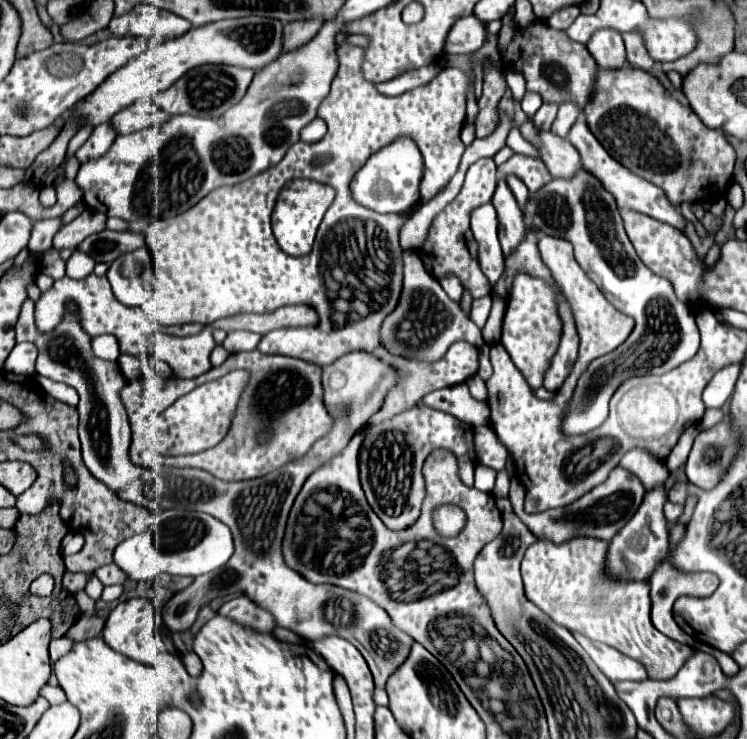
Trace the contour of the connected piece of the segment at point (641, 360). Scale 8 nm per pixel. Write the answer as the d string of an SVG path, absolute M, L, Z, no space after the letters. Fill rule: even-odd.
M579 170L575 178L571 180L551 180L547 186L543 186L541 190L533 192L529 202L525 206L521 206L525 214L531 216L533 224L537 228L541 228L541 232L547 232L551 236L559 236L559 238L567 238L573 248L575 248L575 258L577 262L587 270L589 278L599 286L599 290L605 294L605 298L623 314L629 314L631 318L635 318L635 330L631 332L631 336L613 352L593 360L587 370L581 374L581 378L577 380L577 386L573 390L573 396L567 402L563 420L561 420L561 432L565 436L575 436L575 434L587 434L591 430L595 430L597 426L601 426L607 420L607 412L609 412L609 400L615 394L615 390L631 376L645 376L645 374L665 374L673 368L677 368L679 364L691 360L699 349L699 330L695 322L695 317L689 308L679 302L675 298L673 292L667 292L663 296L663 292L659 292L659 288L673 288L669 280L655 276L651 270L645 268L645 264L639 260L635 248L631 246L617 204L613 200L613 196L601 186L601 182L597 182L597 178L593 178L591 174L587 174L585 170Z

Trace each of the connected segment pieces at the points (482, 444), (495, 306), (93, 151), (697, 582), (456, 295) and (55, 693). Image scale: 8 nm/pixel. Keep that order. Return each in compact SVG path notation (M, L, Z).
M487 426L475 430L475 450L477 450L477 458L481 464L487 464L497 472L505 468L507 448L499 442L495 432L489 430Z
M499 296L492 298L492 308L489 318L481 330L485 343L492 344L500 341L505 308L506 304Z
M103 122L103 124L95 126L89 140L77 150L77 160L87 162L87 160L103 156L109 150L109 146L113 144L115 136L117 136L117 132L113 130L113 126L109 122Z
M665 560L665 562L653 572L653 576L651 576L651 580L649 580L649 586L651 586L651 604L653 604L653 608L651 608L653 626L655 626L659 632L663 632L665 636L669 636L669 638L673 638L673 640L677 640L677 642L685 642L685 644L693 646L693 638L691 638L689 634L685 634L685 632L675 624L675 620L673 620L673 614L671 614L673 602L675 602L681 594L709 596L709 594L715 592L717 584L719 584L719 580L717 580L713 574L709 574L709 572L701 572L701 574L683 574L683 572L675 570L669 560Z
M447 274L447 276L443 276L441 278L441 286L443 286L443 290L449 294L449 298L453 298L453 300L461 300L461 294L463 294L463 284L459 284L461 280L455 276L453 278L453 274Z
M45 684L41 688L41 696L49 700L49 704L63 704L67 698L65 698L65 692L59 688L59 686L49 686Z

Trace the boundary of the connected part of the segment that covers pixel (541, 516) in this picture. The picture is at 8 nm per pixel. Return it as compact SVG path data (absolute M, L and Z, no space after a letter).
M619 466L609 474L609 478L603 484L599 484L595 490L589 490L585 496L581 496L579 500L575 500L563 508L527 514L527 512L523 512L523 494L521 492L525 492L525 488L513 478L511 492L509 492L513 510L537 538L547 538L555 544L563 544L573 538L599 538L599 540L613 538L613 534L617 530L621 530L621 526L625 526L625 522L629 522L629 518L633 518L633 514L637 512L637 508L641 506L643 496L645 496L643 484L631 472L627 472Z

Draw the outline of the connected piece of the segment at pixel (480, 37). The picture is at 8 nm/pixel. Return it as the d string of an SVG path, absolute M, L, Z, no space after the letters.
M475 16L459 18L445 38L445 54L473 54L485 42L485 24Z

